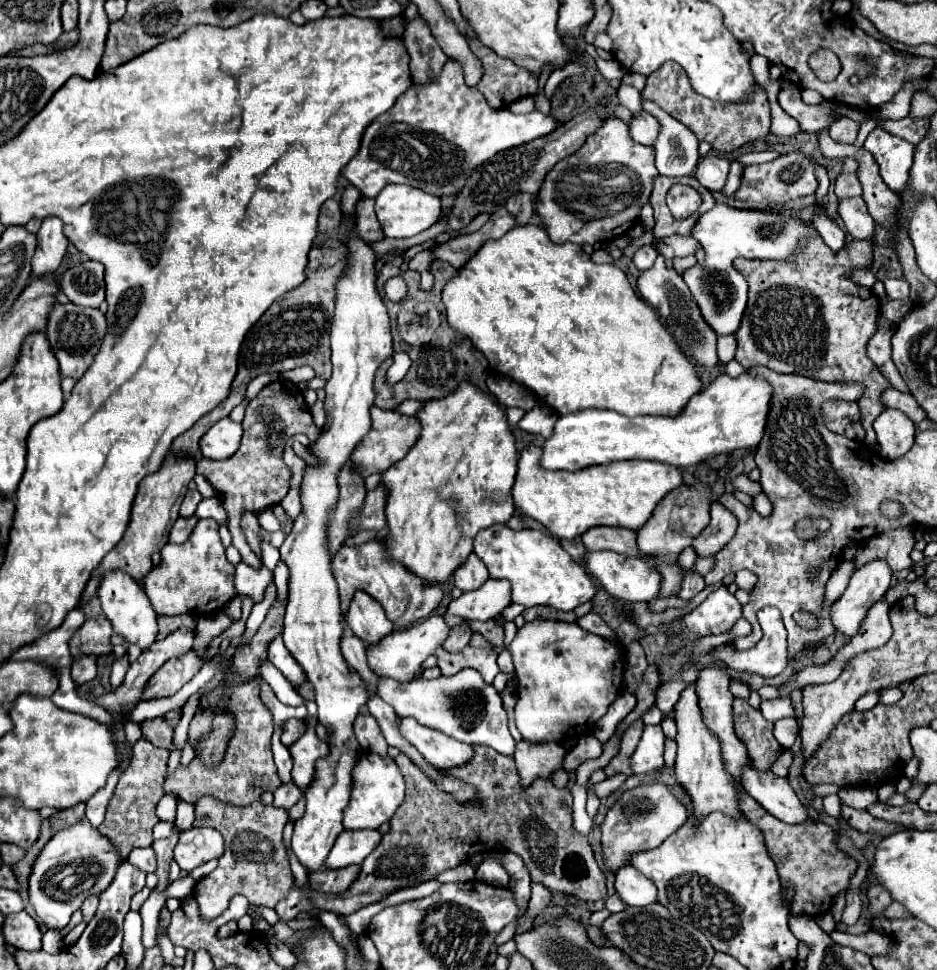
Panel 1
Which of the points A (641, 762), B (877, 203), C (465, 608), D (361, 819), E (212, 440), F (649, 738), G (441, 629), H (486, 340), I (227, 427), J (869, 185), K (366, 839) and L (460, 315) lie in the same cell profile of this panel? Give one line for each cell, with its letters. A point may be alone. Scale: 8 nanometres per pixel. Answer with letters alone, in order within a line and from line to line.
A F
B J
C
D
E I
G
H L
K

